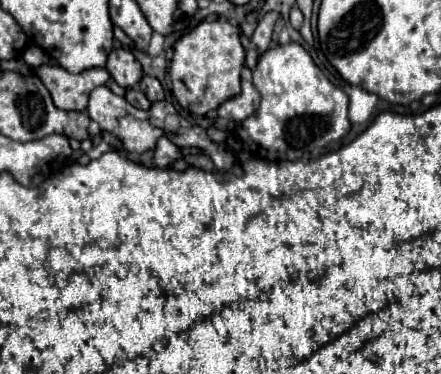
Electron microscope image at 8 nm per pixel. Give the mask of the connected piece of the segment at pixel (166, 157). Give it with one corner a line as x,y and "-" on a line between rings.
162,137
154,149
154,159
158,167
168,167
176,159
182,159
182,151
168,137

